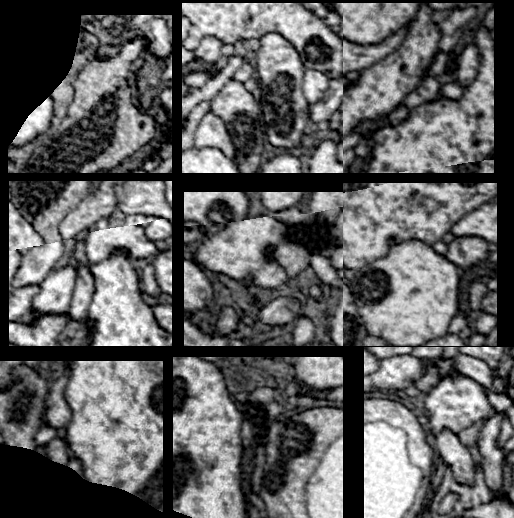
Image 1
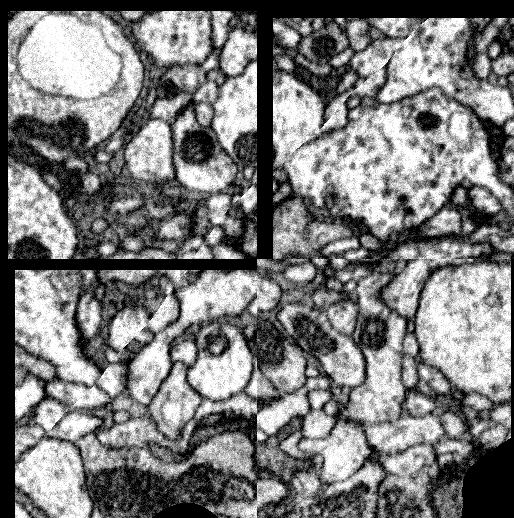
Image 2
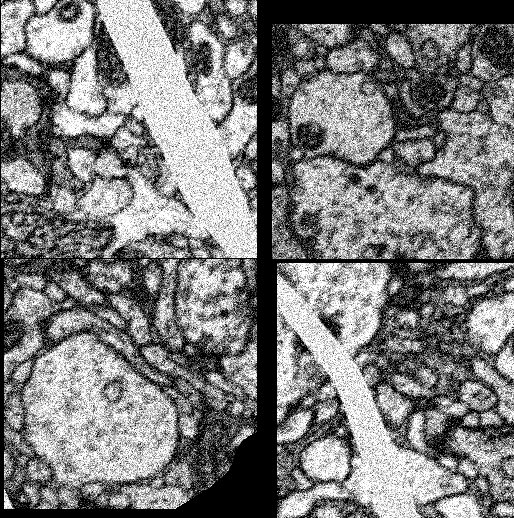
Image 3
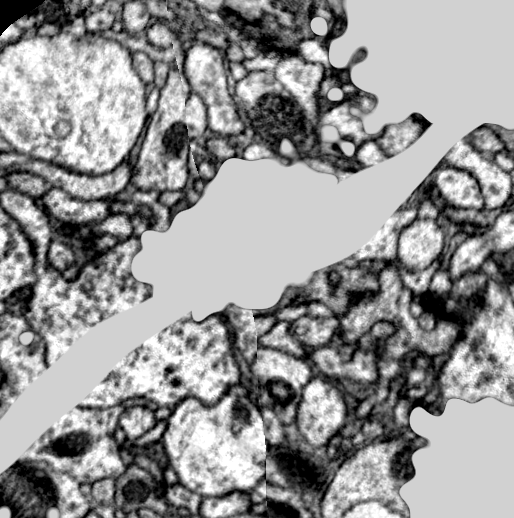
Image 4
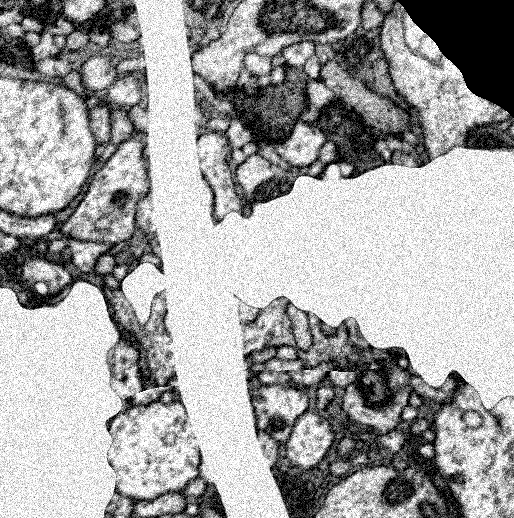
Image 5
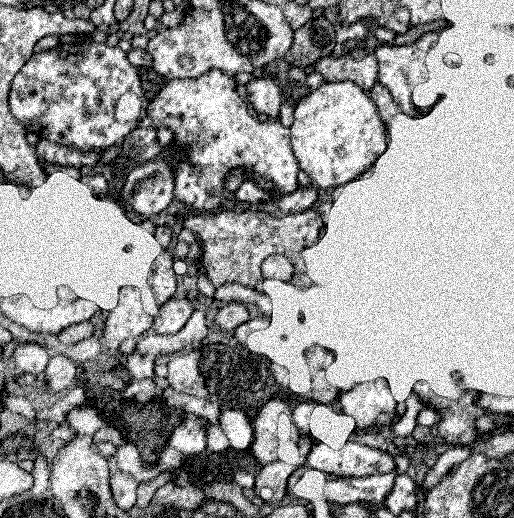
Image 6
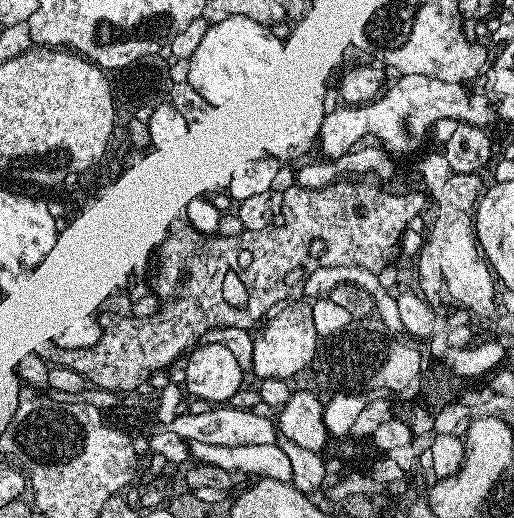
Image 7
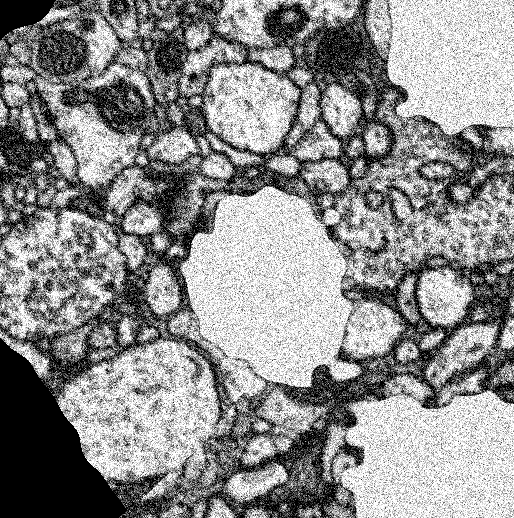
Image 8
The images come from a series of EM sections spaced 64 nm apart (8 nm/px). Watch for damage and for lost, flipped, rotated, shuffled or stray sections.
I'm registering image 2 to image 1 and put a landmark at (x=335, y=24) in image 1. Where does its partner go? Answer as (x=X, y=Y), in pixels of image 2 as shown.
(x=405, y=340)

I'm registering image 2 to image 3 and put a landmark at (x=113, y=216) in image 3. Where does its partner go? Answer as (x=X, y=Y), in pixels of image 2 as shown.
(x=359, y=468)

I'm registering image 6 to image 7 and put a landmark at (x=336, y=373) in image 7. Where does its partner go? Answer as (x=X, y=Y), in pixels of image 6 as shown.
(x=243, y=388)

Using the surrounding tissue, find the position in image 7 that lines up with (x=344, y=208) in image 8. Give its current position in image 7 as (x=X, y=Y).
(x=271, y=242)

